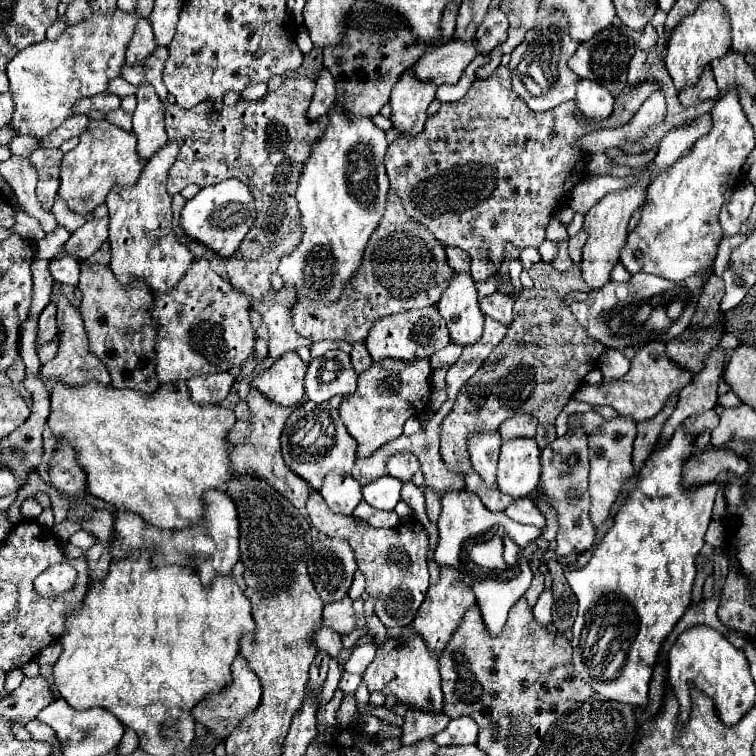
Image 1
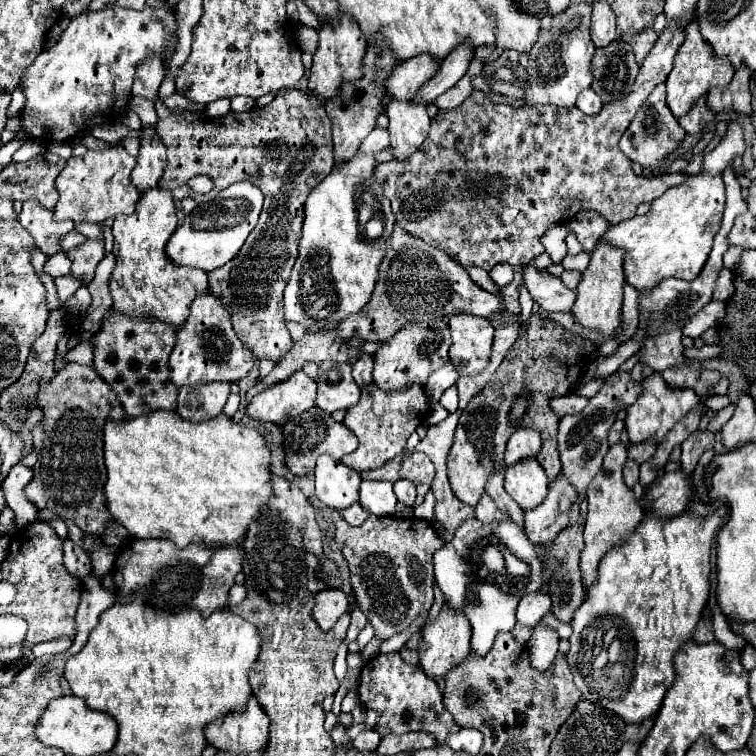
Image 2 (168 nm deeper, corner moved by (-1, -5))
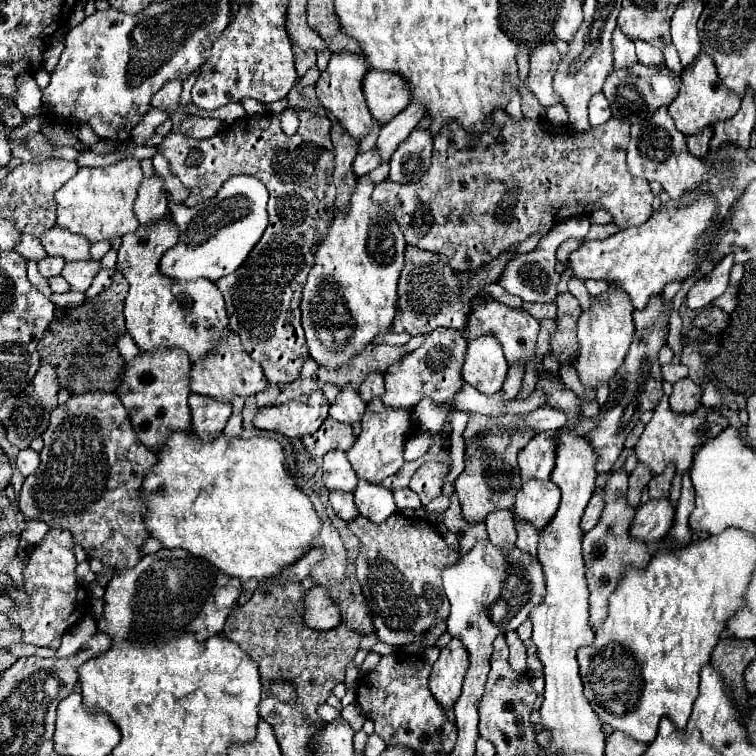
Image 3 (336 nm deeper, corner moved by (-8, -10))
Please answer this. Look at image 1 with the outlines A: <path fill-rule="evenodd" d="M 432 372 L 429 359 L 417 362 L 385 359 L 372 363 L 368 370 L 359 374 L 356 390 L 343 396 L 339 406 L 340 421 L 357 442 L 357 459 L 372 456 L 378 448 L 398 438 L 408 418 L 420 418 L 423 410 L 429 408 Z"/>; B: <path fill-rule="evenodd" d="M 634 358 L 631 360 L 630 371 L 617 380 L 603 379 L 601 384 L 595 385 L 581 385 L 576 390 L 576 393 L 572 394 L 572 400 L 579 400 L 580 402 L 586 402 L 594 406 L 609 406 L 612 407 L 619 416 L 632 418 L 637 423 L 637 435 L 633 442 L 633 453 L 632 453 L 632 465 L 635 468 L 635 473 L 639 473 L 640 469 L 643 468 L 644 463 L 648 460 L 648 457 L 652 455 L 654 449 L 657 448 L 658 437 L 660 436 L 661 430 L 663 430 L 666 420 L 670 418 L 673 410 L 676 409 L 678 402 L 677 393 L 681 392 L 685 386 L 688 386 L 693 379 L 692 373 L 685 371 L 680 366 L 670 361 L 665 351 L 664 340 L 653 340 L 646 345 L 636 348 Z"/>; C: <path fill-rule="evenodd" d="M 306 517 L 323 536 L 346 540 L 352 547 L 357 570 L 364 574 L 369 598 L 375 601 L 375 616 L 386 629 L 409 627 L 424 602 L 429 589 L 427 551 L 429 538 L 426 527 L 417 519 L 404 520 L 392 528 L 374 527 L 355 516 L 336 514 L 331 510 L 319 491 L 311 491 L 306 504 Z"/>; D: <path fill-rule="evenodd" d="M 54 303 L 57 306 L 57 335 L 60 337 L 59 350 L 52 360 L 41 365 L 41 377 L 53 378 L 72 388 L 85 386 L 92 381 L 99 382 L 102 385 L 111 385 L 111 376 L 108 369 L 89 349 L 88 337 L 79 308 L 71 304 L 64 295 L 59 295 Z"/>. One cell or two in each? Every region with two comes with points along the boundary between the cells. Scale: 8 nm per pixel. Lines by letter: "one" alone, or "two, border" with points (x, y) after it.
A: one
B: two, border (676, 393), (654, 415), (637, 423)
C: one
D: one

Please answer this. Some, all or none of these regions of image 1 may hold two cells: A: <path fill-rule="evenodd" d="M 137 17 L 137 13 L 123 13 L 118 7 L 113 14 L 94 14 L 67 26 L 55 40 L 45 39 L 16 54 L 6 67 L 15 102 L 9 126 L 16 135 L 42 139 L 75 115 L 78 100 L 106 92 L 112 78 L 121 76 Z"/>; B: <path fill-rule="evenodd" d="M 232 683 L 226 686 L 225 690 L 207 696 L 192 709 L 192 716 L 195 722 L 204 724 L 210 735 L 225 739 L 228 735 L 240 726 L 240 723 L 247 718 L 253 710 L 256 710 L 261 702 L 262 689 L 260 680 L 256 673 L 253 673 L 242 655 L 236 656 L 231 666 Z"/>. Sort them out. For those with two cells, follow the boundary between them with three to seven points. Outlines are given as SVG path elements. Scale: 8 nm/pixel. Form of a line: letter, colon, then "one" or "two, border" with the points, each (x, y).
A: one
B: one

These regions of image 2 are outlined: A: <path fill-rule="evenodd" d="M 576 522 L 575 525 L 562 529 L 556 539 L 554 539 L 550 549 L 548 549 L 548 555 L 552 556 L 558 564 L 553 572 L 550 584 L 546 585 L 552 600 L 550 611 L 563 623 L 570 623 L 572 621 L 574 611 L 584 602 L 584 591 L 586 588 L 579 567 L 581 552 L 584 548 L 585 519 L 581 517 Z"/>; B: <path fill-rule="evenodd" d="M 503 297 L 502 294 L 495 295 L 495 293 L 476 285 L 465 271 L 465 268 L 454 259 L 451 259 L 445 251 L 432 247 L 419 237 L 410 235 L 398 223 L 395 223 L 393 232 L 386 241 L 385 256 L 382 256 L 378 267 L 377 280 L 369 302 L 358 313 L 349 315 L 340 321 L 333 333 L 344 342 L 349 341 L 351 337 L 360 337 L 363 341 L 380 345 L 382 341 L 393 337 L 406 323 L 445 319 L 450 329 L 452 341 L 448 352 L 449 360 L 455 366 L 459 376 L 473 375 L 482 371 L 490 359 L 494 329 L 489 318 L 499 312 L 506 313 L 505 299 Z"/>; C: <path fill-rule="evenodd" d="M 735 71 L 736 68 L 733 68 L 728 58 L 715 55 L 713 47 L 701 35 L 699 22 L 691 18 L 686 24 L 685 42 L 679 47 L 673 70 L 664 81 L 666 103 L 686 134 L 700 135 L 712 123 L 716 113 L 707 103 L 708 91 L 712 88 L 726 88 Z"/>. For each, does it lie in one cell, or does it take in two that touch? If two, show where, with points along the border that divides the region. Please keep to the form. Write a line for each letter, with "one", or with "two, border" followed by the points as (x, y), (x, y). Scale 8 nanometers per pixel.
A: one
B: two, border (488, 318), (477, 316), (471, 312), (458, 311), (453, 312), (445, 319)
C: two, border (707, 94), (703, 94), (677, 119)

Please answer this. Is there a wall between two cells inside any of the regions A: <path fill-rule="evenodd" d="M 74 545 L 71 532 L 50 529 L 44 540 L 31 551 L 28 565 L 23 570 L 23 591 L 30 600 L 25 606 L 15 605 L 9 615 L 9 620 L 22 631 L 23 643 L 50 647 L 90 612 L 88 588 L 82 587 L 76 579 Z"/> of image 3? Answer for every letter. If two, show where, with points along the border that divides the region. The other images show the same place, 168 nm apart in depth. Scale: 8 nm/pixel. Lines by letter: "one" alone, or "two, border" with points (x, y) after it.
A: one

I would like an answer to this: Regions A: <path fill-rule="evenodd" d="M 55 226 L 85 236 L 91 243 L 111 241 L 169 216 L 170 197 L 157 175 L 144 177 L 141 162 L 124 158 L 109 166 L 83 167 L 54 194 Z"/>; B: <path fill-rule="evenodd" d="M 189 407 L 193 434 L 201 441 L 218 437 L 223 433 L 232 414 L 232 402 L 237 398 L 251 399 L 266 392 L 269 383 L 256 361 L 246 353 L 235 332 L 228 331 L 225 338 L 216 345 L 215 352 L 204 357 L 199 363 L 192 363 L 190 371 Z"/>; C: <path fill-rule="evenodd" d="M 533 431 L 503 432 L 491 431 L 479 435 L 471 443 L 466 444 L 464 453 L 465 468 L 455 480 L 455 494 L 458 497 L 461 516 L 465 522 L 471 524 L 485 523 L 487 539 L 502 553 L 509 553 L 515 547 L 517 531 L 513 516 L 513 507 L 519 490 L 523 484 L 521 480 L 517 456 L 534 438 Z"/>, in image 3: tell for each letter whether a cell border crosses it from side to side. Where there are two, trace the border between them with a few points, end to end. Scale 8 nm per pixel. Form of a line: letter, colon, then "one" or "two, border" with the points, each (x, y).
A: two, border (145, 177), (140, 183), (137, 196), (132, 204), (132, 211), (139, 227)
B: two, border (191, 393), (202, 393), (209, 395), (213, 399), (230, 403)
C: two, border (511, 510), (497, 509), (492, 511), (485, 518), (485, 522)

